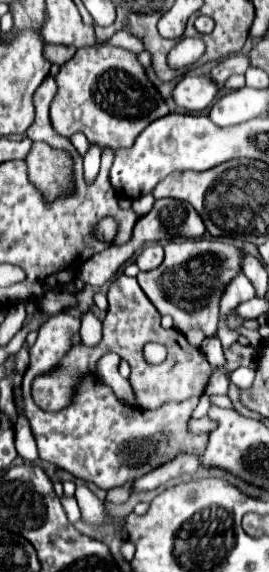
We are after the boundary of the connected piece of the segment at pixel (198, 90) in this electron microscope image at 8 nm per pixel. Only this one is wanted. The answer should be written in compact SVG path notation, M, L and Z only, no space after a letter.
M187 72L173 88L173 100L179 108L187 110L187 112L195 112L195 110L205 110L217 94L217 86L209 80L209 76L195 76L191 72Z

